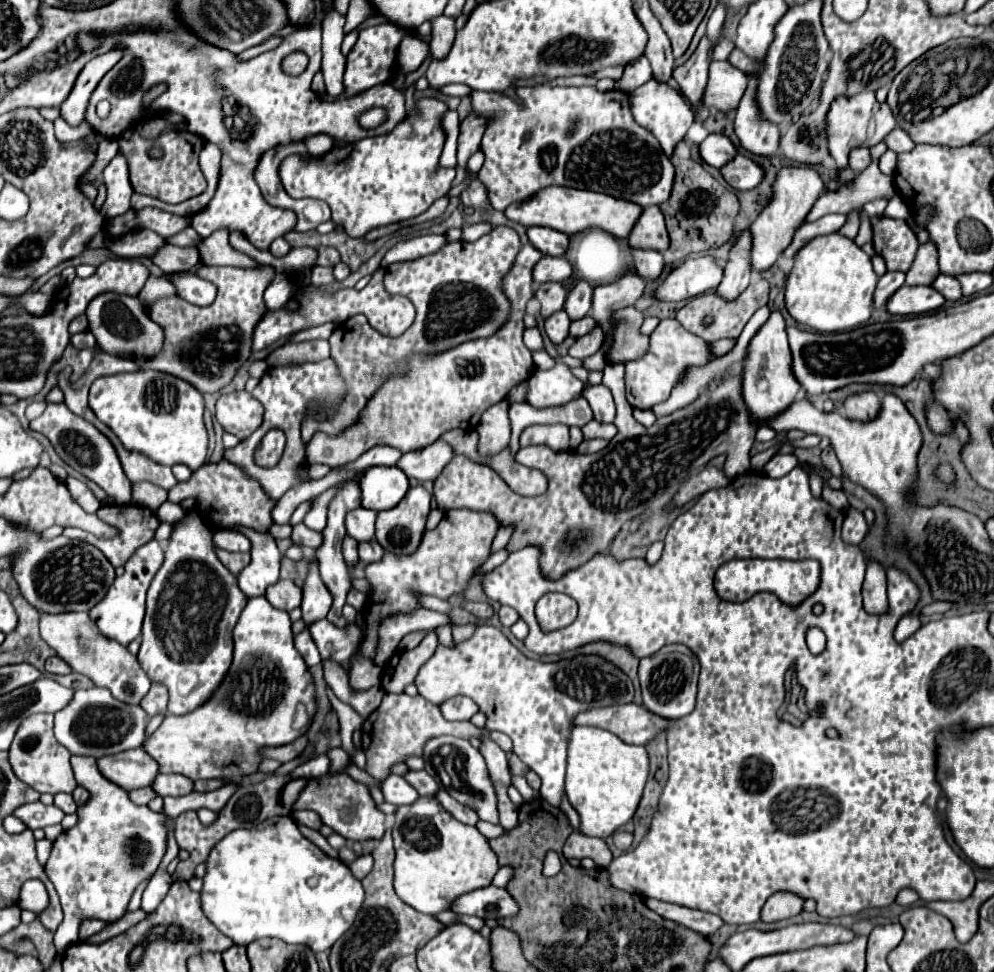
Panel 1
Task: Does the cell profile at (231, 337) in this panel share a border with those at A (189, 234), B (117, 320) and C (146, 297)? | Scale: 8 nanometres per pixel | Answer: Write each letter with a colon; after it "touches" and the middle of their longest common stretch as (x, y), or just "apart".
A: apart
B: touches (162, 341)
C: touches (160, 297)

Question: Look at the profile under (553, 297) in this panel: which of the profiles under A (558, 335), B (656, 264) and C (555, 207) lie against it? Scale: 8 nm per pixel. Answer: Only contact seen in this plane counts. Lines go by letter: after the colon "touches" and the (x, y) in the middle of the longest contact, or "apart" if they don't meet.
A: touches (554, 313)
B: apart
C: apart

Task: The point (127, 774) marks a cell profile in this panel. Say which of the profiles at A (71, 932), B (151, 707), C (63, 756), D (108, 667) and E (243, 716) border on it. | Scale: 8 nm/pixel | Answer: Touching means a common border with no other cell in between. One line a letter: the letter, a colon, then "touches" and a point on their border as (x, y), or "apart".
A: touches (107, 777)
B: apart
C: apart
D: apart
E: touches (151, 757)

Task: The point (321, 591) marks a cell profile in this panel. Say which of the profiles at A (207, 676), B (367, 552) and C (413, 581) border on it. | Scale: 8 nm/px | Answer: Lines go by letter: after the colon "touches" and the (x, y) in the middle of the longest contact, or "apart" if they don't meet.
A: apart
B: apart
C: apart

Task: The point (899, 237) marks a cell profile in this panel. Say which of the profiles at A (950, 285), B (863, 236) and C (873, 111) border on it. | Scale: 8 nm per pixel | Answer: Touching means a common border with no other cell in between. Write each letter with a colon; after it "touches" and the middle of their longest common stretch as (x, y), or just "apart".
A: apart
B: touches (872, 230)
C: apart

